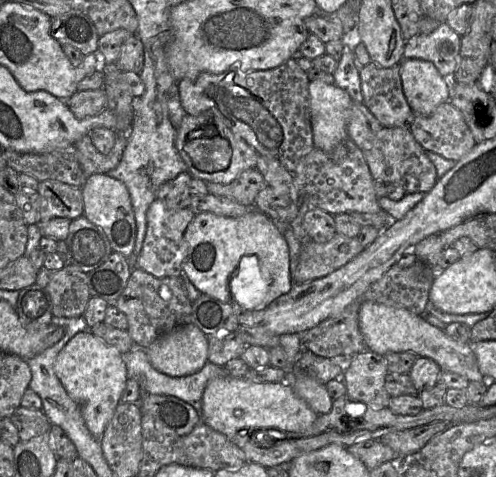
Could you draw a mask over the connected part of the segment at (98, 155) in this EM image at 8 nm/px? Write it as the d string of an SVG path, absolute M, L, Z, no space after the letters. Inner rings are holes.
M116 133L113 148L103 154L94 146L89 134L84 135L75 144L76 155L86 176L98 173L107 173L120 162L126 148L128 137L123 133Z

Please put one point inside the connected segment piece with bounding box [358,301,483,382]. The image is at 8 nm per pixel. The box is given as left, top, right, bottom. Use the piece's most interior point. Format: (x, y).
(385, 329)

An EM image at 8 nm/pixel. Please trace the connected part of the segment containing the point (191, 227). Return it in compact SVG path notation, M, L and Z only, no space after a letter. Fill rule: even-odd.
M253 210L251 212L248 212L247 214L245 215L242 215L242 216L238 216L238 217L227 217L227 216L220 216L220 215L216 215L216 214L213 214L211 212L201 212L201 213L198 213L194 216L194 218L191 220L191 222L189 223L187 229L186 229L186 241L188 243L188 254L187 254L187 258L184 262L184 266L183 266L183 273L189 278L189 280L193 283L193 285L198 289L200 290L203 294L207 294L209 296L212 296L212 297L215 297L217 299L219 299L220 301L222 302L231 302L231 299L232 299L232 293L230 291L230 285L229 285L229 282L230 282L230 278L232 277L232 275L234 274L234 272L236 271L238 265L239 265L239 262L240 260L244 257L244 256L248 256L248 255L256 255L258 258L259 258L259 261L261 263L261 266L262 266L262 276L263 278L269 283L268 285L268 291L266 292L266 294L258 294L259 295L259 299L255 299L255 296L256 294L250 299L250 298L244 298L244 300L240 301L240 303L245 306L247 304L250 304L250 303L256 303L258 302L260 299L262 299L262 301L266 300L267 298L271 297L274 295L274 299L277 299L279 297L281 297L282 295L284 294L287 294L293 287L293 279L292 279L292 275L291 275L291 270L290 270L290 254L289 254L289 246L288 246L288 243L287 243L287 240L284 236L284 234L279 230L279 228L276 226L275 222L267 215L265 214L264 212L260 211L260 210Z

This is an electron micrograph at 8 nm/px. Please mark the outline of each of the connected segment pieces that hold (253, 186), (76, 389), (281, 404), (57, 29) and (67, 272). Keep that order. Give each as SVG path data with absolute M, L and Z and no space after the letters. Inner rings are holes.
M257 167L242 172L229 184L206 183L209 194L231 198L243 205L256 205L258 193L269 186Z
M90 330L78 332L59 352L54 370L69 396L78 405L84 422L90 433L100 441L111 420L116 407L121 403L121 396L126 386L127 369L122 355L117 348L93 335Z
M230 375L209 381L203 393L200 414L204 423L227 436L233 443L239 436L262 429L304 432L313 425L319 416L296 395L288 381L262 383Z
M71 9L51 18L50 34L60 45L71 45L85 55L98 50L99 36L95 25L84 10Z
M71 264L61 269L42 267L36 283L49 293L53 316L72 318L84 315L91 295L87 273L80 268Z

